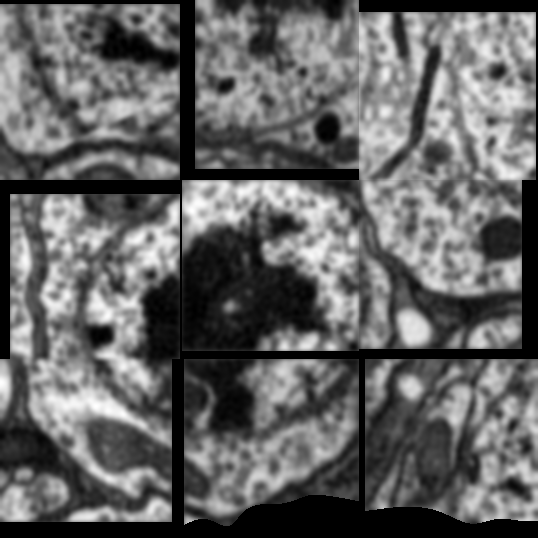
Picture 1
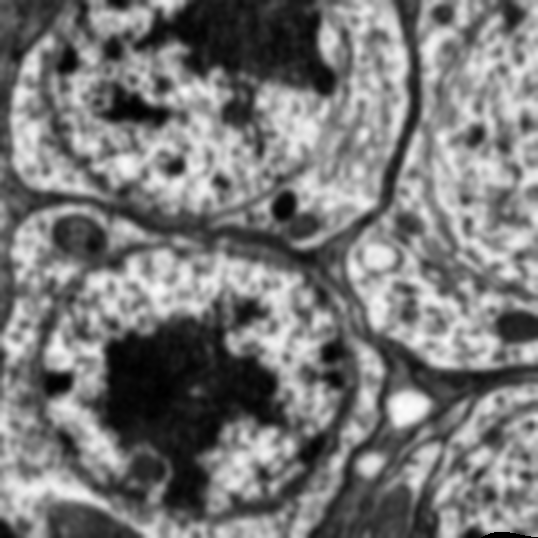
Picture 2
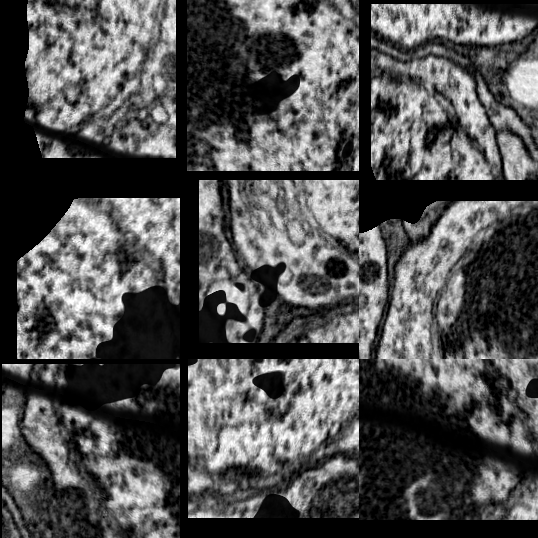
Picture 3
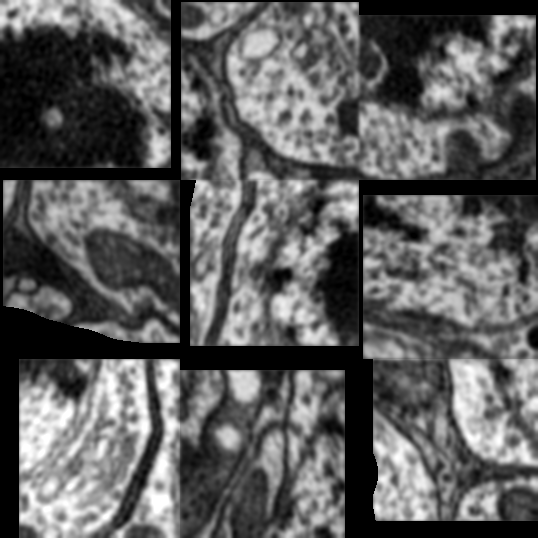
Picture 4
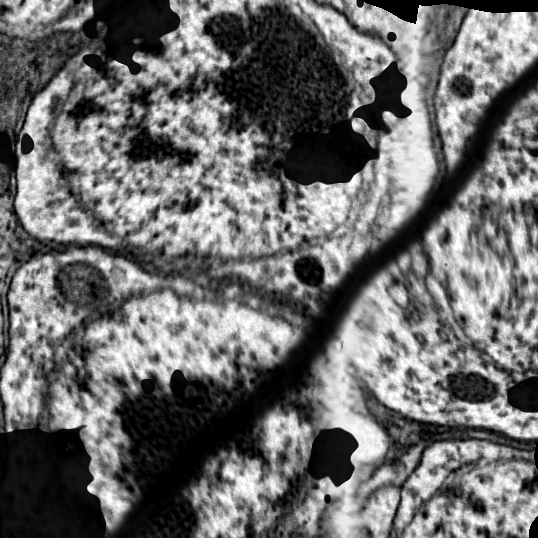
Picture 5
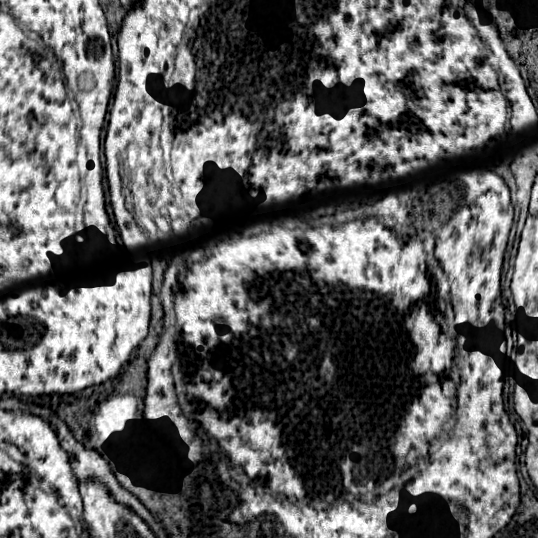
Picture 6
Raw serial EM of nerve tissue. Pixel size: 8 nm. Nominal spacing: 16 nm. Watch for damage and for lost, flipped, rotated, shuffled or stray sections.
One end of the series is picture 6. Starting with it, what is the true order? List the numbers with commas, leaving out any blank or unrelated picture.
6, 3, 4, 5, 1, 2

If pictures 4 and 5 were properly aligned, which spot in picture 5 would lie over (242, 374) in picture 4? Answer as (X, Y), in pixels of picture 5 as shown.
(365, 434)

